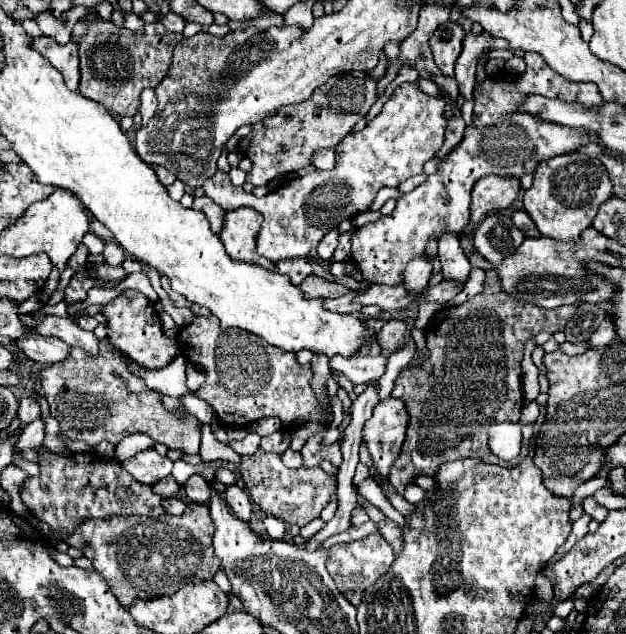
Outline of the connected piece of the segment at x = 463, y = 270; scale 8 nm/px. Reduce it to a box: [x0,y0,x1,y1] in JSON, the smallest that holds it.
[438,234,470,284]

